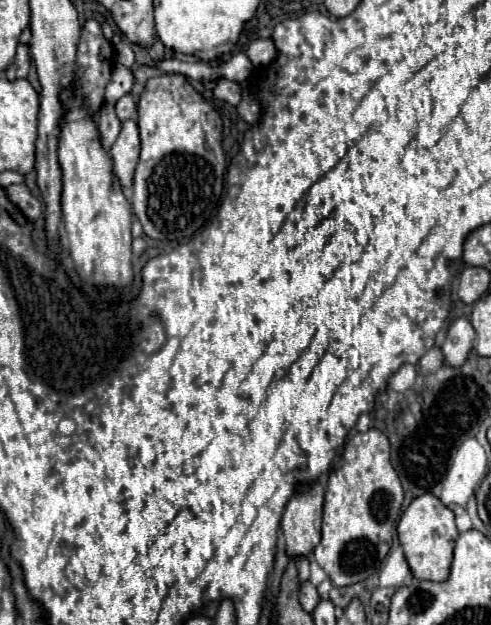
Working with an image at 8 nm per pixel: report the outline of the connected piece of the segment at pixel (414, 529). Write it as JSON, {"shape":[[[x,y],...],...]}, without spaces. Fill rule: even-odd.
{"shape":[[[425,493],[411,501],[411,505],[403,511],[403,515],[397,523],[397,535],[399,535],[399,543],[405,551],[407,563],[411,567],[411,573],[417,579],[445,581],[449,577],[449,567],[453,561],[453,545],[457,539],[455,515],[435,495]]]}

